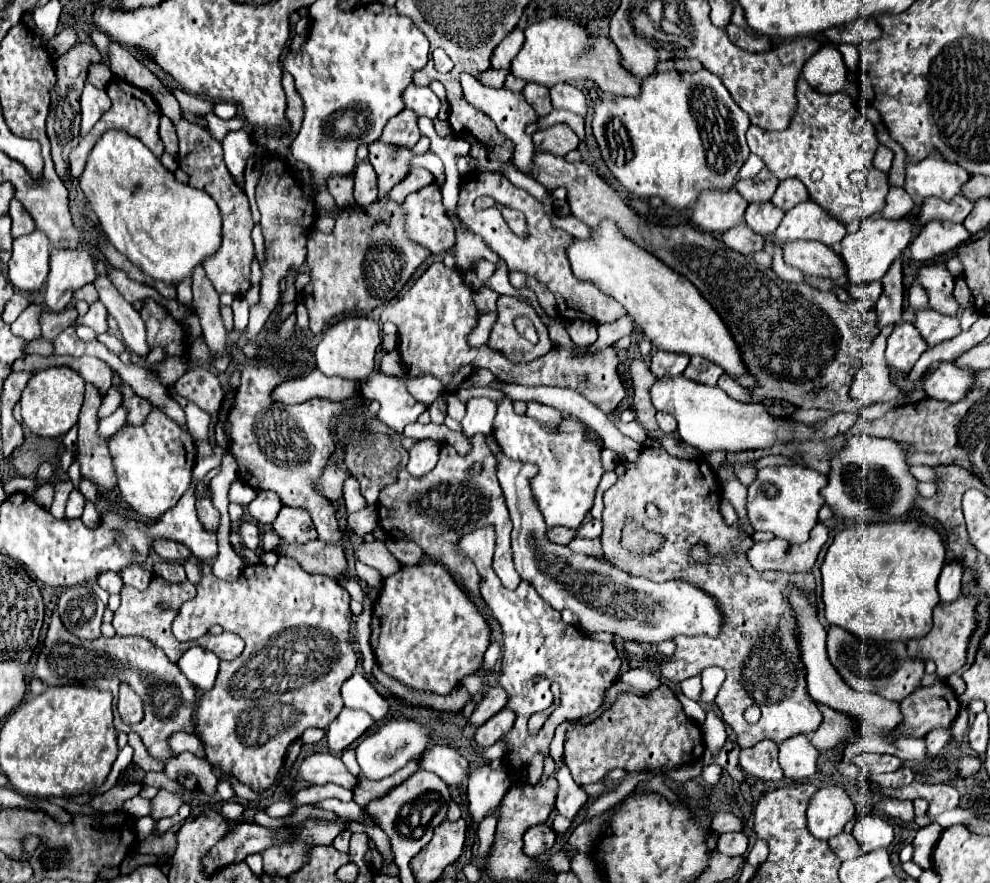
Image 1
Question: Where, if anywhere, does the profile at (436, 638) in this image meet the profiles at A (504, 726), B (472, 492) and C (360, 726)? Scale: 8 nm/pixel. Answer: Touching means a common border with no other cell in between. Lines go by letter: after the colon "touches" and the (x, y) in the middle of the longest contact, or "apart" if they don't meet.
A: apart
B: touches (450, 574)
C: apart

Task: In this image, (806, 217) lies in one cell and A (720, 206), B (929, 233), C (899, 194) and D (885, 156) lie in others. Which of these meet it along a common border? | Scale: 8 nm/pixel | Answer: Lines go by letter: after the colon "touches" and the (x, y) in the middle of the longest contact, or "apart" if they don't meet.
A: apart
B: apart
C: apart
D: apart

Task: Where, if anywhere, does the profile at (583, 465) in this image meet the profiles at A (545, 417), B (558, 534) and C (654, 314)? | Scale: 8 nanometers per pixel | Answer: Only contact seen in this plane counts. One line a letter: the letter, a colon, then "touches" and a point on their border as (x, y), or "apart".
A: touches (543, 424)
B: touches (562, 527)
C: apart

